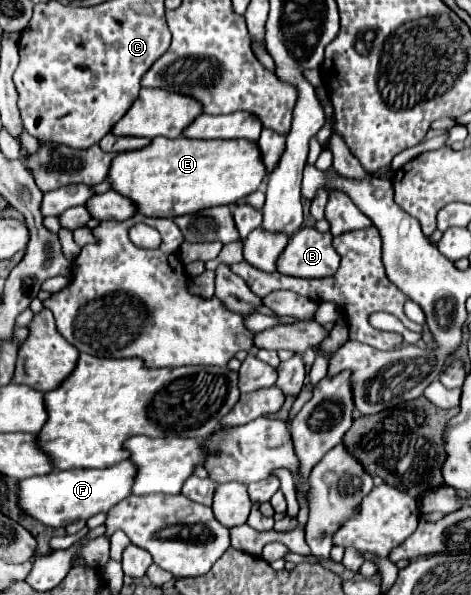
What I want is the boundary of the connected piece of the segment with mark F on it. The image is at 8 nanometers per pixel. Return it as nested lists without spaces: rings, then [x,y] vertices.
[[[131,460],[119,462],[105,470],[75,468],[75,470],[51,472],[45,476],[35,476],[19,482],[19,504],[23,504],[23,512],[29,512],[39,522],[59,528],[77,520],[89,520],[99,512],[107,514],[117,502],[133,494],[131,488],[135,476],[137,476],[137,466]]]

